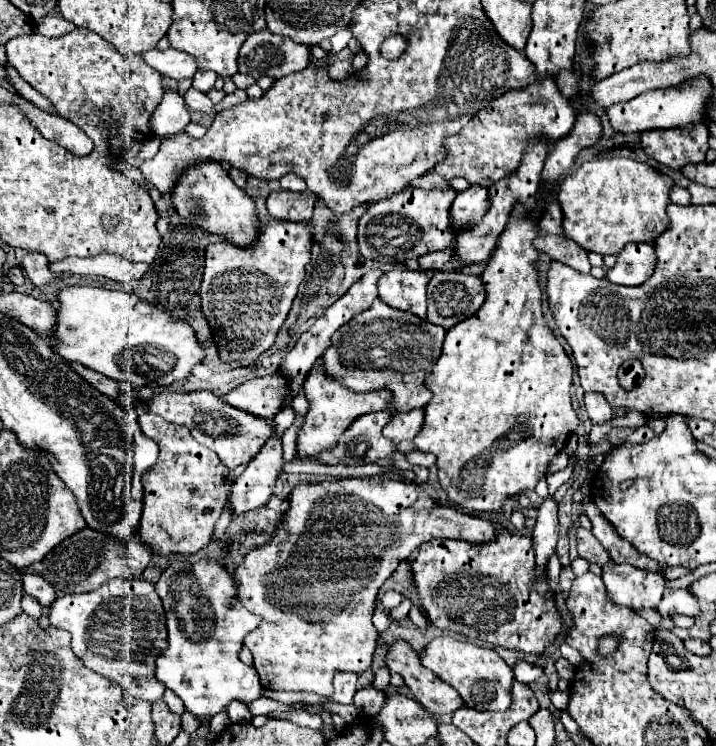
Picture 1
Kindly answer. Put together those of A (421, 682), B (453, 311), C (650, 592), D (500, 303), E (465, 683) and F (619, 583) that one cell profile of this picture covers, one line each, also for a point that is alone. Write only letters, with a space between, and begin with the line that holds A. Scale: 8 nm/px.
A
B
C F
D
E

